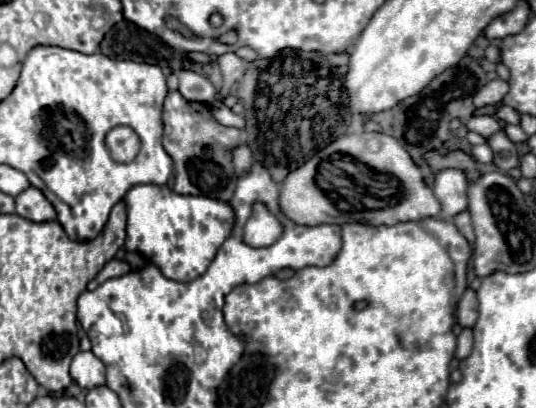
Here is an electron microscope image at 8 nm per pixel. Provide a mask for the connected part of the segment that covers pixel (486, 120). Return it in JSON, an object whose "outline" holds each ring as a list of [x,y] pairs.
{"outline":[[[471,116],[467,120],[467,128],[481,134],[481,136],[485,136],[485,138],[489,138],[497,130],[501,130],[501,124],[495,116]]]}

